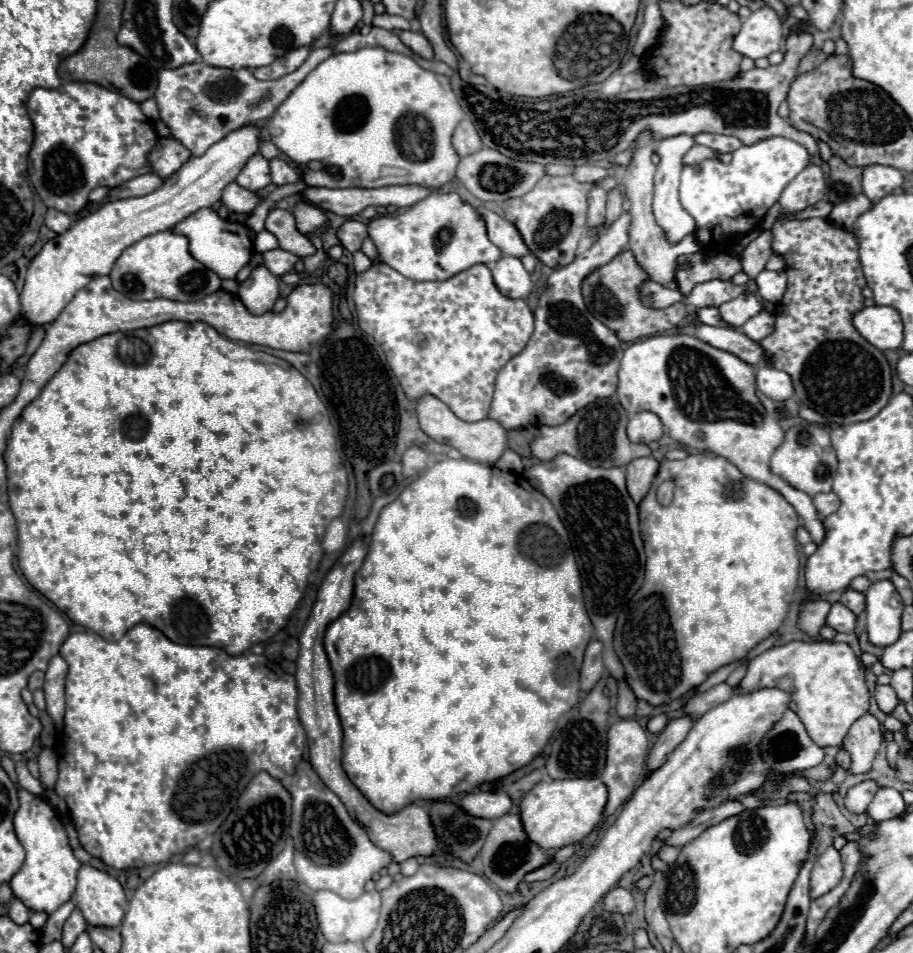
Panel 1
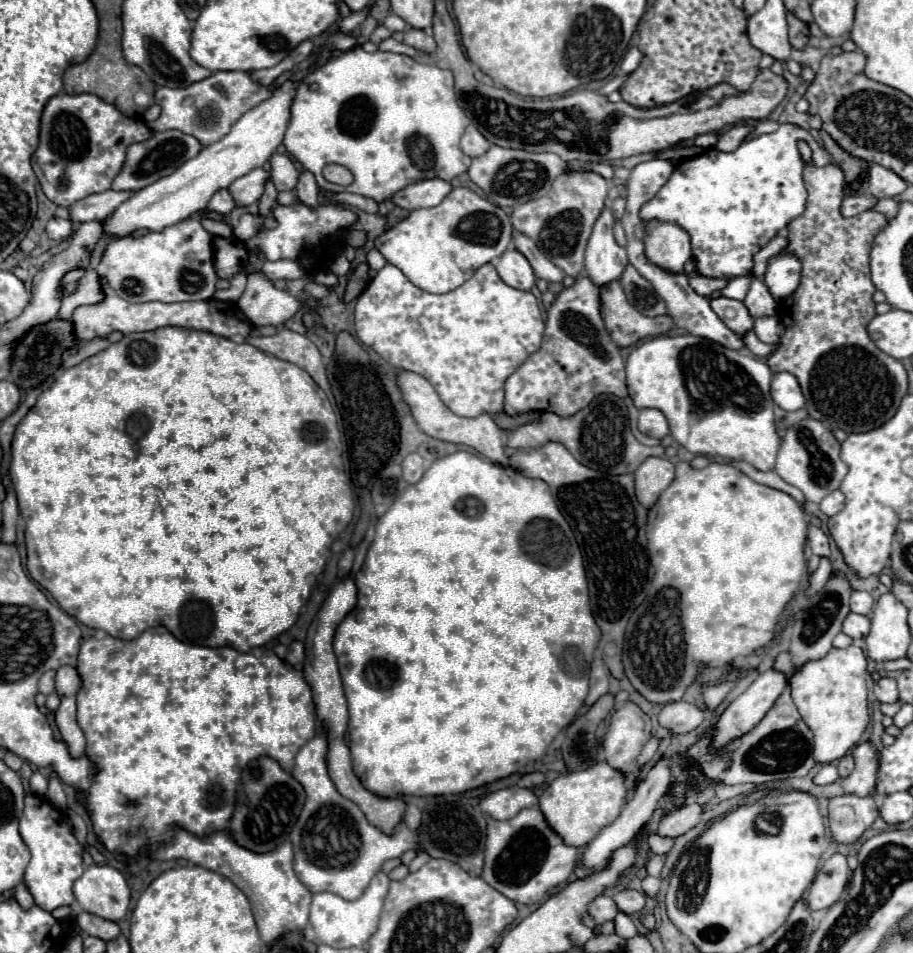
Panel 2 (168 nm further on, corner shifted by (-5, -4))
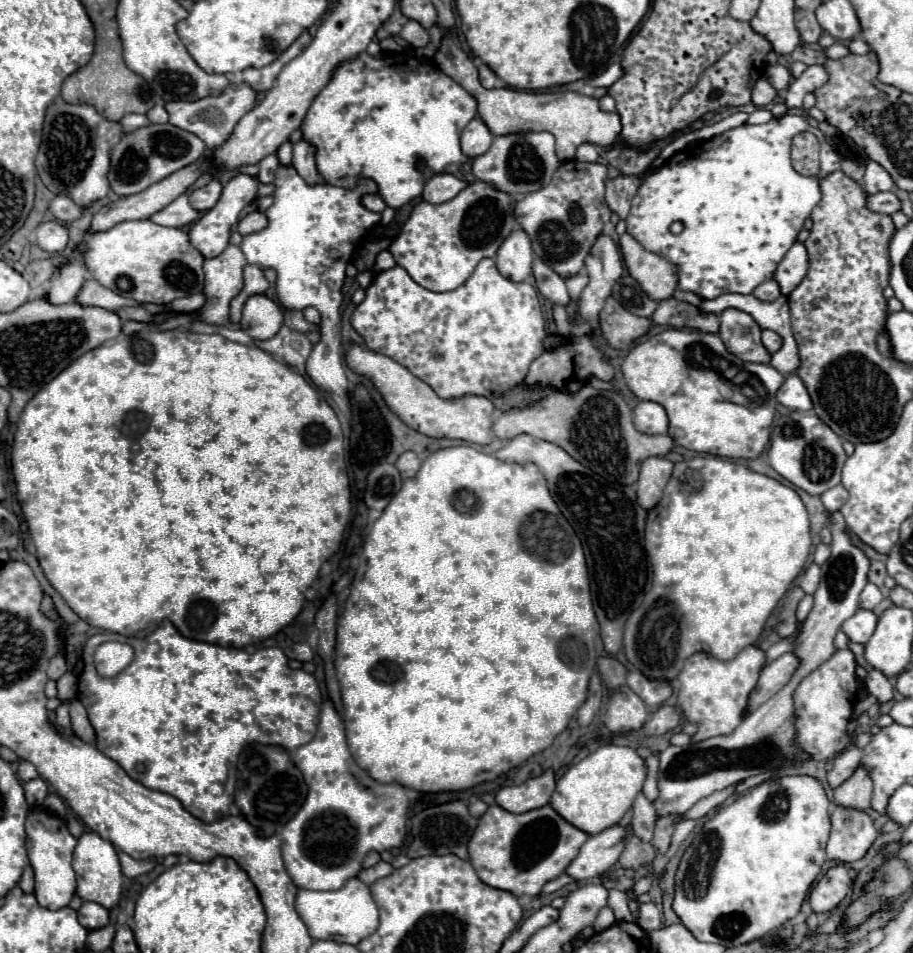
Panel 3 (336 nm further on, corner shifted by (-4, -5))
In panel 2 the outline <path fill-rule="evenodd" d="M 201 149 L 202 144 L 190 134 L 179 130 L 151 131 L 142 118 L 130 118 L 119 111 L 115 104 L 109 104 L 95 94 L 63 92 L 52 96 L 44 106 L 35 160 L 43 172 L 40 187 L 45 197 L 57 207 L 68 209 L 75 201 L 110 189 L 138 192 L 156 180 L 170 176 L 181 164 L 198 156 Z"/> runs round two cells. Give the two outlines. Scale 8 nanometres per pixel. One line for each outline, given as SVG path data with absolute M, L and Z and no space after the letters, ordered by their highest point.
M63 92L52 96L45 104L40 118L39 145L35 150L35 160L43 172L43 182L40 185L42 192L57 207L68 209L75 201L83 200L90 194L110 190L113 179L123 168L128 146L149 140L152 134L153 131L142 118L130 118L119 111L115 104L109 104L95 94Z
M179 130L153 131L149 140L128 146L127 158L124 160L121 172L113 179L111 189L138 192L147 185L155 183L156 180L170 176L181 164L198 156L201 149L202 144L190 134Z

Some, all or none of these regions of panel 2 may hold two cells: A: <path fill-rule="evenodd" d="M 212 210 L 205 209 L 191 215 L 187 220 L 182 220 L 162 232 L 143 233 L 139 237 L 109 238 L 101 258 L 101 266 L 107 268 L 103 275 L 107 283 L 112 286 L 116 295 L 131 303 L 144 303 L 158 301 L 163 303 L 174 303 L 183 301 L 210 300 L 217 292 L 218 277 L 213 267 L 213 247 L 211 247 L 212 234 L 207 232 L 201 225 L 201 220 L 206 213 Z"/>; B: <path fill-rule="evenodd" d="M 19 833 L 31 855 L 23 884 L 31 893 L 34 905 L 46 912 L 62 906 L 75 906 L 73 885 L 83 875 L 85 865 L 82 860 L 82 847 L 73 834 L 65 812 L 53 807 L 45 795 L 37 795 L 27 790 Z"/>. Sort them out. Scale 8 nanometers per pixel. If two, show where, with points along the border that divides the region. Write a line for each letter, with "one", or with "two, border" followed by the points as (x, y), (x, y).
A: one
B: one

